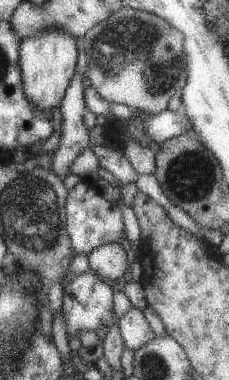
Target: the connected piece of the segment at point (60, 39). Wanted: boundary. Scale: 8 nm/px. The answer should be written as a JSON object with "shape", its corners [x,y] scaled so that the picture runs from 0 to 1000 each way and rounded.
{"shape":[[[197,79],[87,105],[79,163],[96,242],[135,279],[175,295],[223,295],[266,271],[288,229],[323,195],[336,150],[332,103],[262,79]]]}

